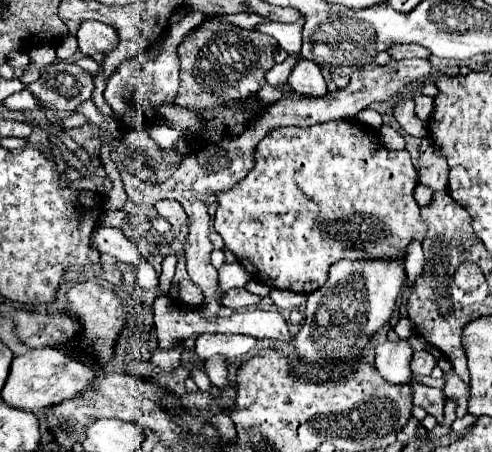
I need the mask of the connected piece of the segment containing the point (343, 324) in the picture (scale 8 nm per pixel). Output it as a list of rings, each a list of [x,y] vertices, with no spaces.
[[[372,258],[372,260],[338,260],[336,264],[330,266],[328,280],[324,288],[318,288],[308,294],[306,310],[304,310],[304,326],[300,334],[292,340],[296,346],[296,352],[306,360],[306,362],[352,362],[360,356],[360,350],[366,346],[366,342],[392,318],[396,298],[400,294],[402,282],[406,278],[404,272],[404,258]]]

